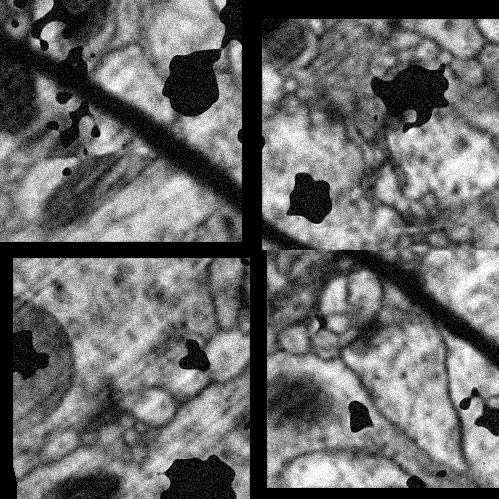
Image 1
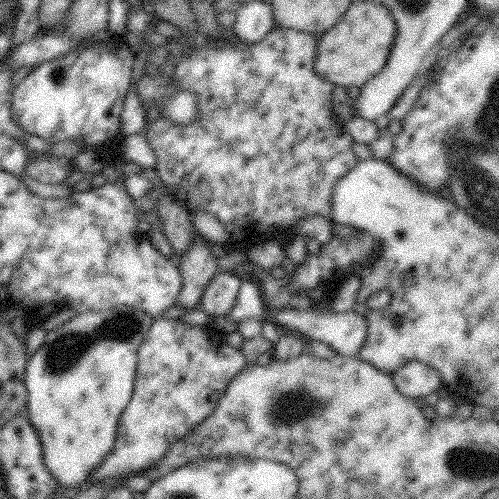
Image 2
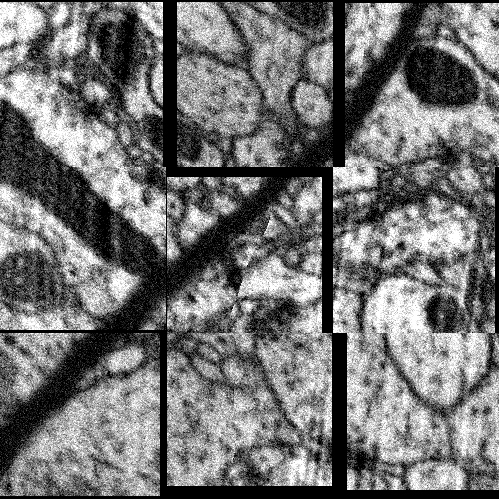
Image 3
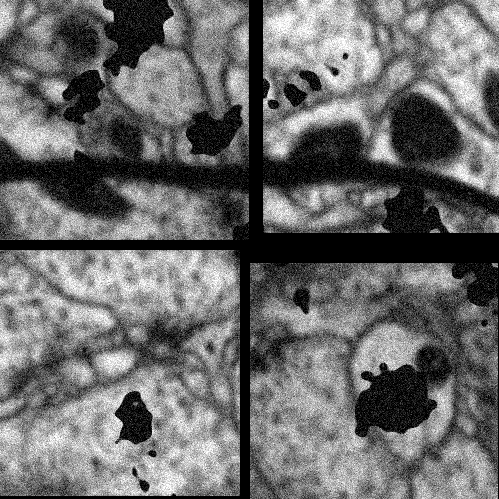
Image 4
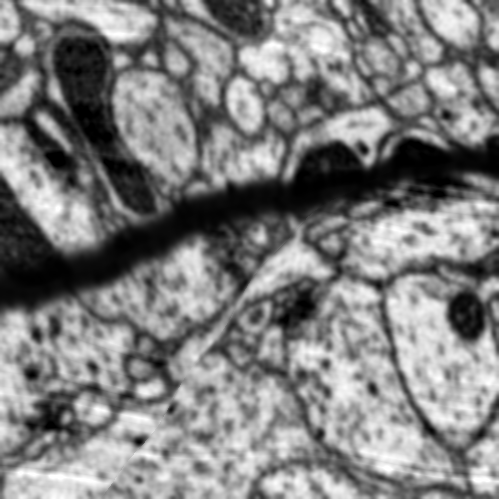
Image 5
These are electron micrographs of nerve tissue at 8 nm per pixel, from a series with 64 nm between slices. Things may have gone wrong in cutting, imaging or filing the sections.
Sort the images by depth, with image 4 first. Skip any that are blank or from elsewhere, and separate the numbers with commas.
4, 3, 5, 2, 1

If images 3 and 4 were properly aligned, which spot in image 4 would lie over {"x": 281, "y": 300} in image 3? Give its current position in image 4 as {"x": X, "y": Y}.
{"x": 278, "y": 332}

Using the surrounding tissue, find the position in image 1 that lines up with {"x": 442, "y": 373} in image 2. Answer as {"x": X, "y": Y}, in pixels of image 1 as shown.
{"x": 130, "y": 399}

